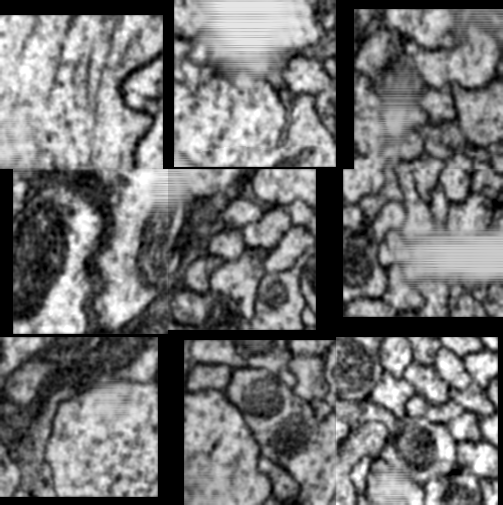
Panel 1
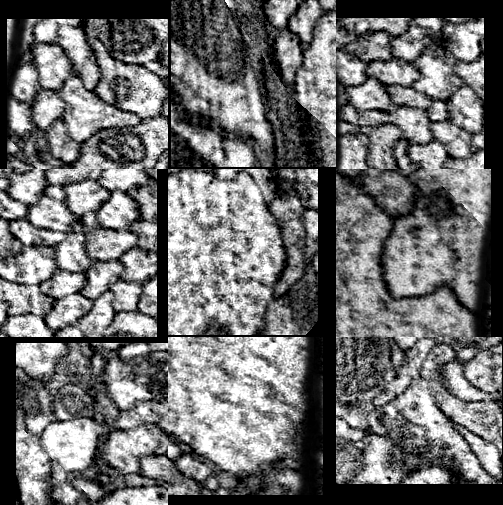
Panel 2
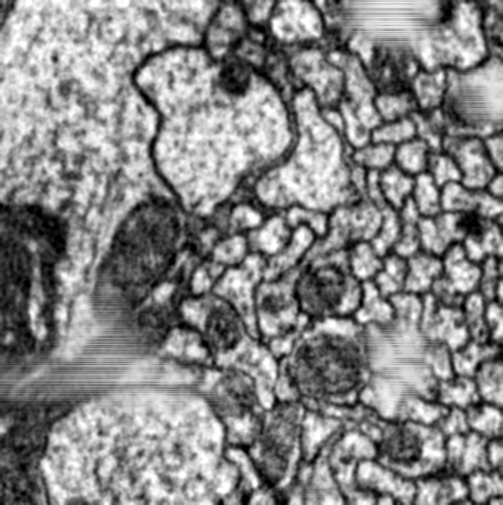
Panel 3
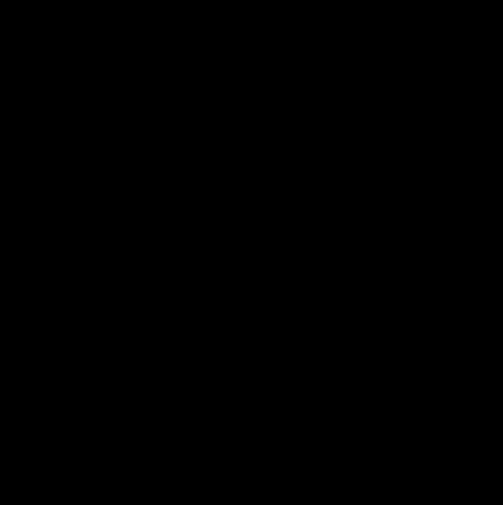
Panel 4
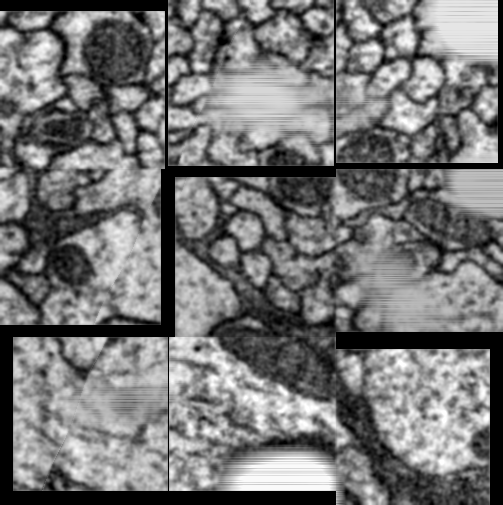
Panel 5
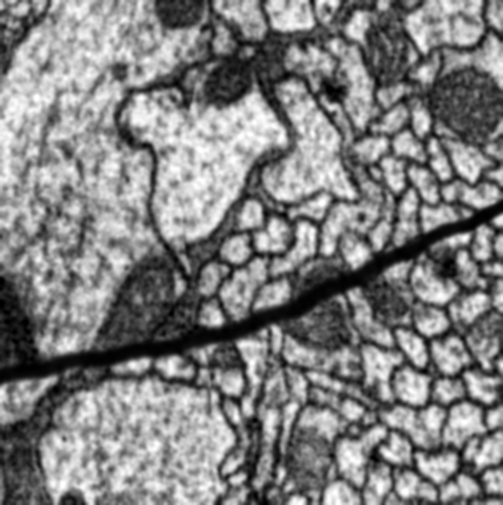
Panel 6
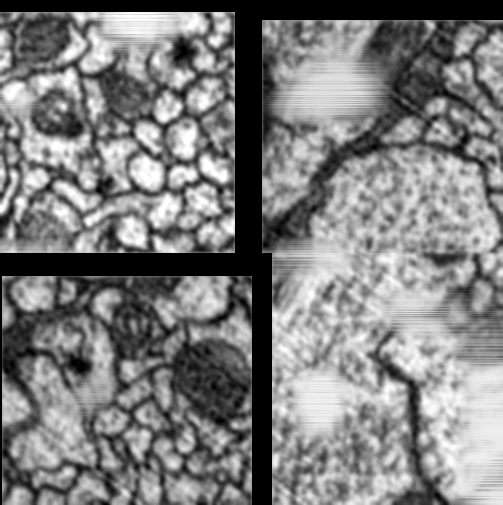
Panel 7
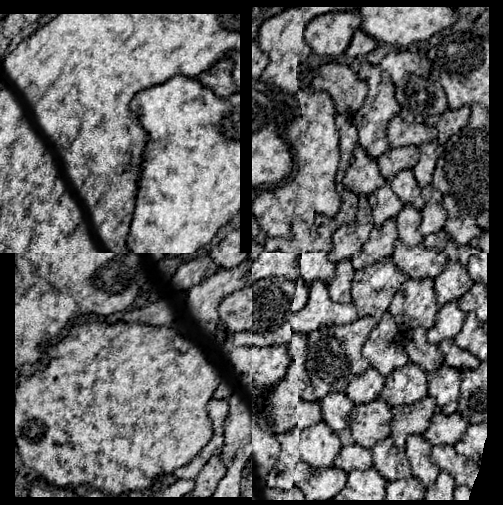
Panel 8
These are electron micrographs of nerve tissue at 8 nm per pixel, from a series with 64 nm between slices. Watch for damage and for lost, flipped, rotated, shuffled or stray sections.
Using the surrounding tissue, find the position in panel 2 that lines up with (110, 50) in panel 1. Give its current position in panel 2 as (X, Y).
(355, 285)

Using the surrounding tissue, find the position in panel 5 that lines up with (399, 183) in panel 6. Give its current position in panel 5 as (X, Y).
(185, 115)

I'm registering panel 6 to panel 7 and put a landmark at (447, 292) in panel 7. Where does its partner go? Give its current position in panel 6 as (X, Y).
(179, 63)

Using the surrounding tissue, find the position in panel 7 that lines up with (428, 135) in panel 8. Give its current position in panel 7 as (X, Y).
(153, 358)

